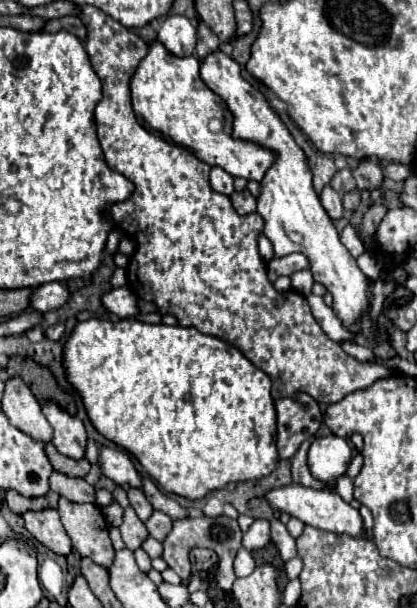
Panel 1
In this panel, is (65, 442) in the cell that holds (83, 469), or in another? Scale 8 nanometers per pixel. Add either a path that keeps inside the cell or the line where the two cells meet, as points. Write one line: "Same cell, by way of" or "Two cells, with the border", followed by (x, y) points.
Two cells, with the border (52, 442), (52, 444), (55, 445), (55, 447), (59, 450), (59, 453), (62, 453), (65, 457), (70, 457), (71, 459), (76, 460), (85, 458)

